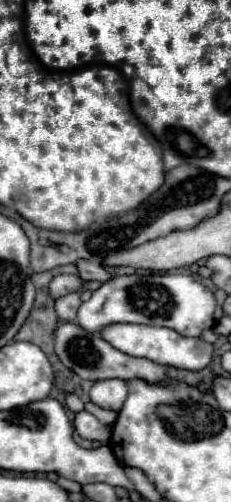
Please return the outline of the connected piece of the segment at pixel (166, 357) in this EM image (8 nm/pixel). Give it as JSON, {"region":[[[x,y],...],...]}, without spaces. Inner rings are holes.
{"region":[[[111,324],[111,326],[101,330],[101,338],[125,354],[147,358],[147,360],[153,360],[157,364],[169,364],[169,366],[183,368],[183,370],[203,370],[211,362],[211,356],[213,356],[213,346],[209,342],[205,342],[201,338],[181,336],[175,330],[163,328],[163,326]]]}

